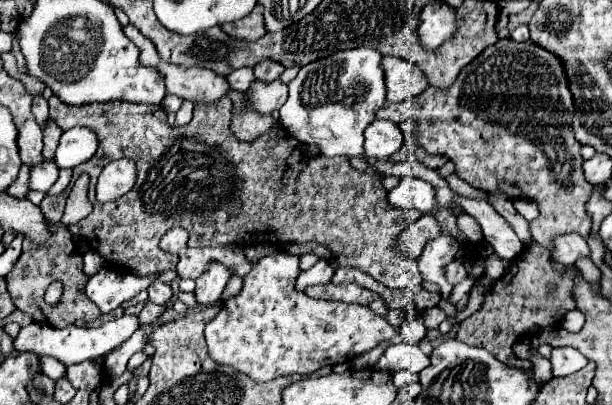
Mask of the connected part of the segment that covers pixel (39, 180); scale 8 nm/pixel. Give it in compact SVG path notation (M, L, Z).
M46 161L40 167L30 169L28 191L48 191L58 179L58 167L54 161Z

